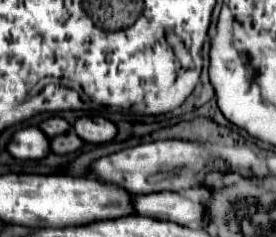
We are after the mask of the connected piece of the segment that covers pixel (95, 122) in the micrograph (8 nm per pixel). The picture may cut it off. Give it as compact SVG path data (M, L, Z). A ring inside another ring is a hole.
M80 117L74 123L74 131L86 143L106 143L112 141L118 133L116 125L104 117Z

